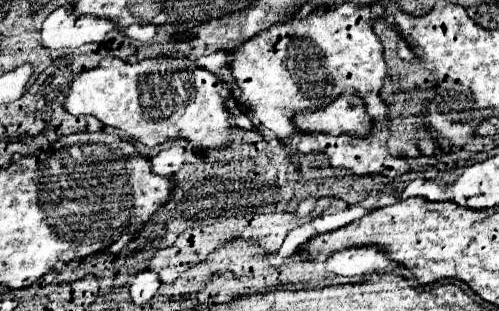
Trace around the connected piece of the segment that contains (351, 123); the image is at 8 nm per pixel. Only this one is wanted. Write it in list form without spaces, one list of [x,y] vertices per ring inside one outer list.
[[[352,90],[342,92],[332,104],[318,110],[300,110],[292,118],[294,126],[304,134],[350,134],[350,136],[368,136],[374,120],[368,116],[364,102]]]

